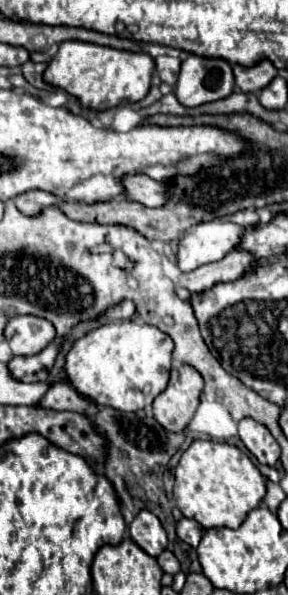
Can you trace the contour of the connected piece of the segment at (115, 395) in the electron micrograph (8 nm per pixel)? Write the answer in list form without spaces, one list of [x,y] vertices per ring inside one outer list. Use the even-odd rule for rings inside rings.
[[[139,321],[107,323],[77,339],[65,357],[69,385],[83,397],[117,411],[139,411],[167,387],[173,341],[157,327]]]

